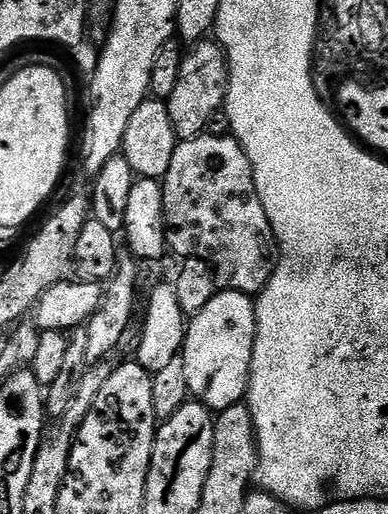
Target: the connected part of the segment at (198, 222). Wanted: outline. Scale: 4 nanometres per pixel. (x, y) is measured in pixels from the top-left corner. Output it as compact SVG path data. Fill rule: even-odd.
M201 135L187 141L179 140L172 155L172 167L168 167L166 176L161 178L161 183L162 194L164 195L162 218L166 224L166 244L169 252L171 254L175 253L178 259L195 257L197 261L202 261L206 265L209 265L210 269L214 272L215 282L223 290L234 290L249 295L259 294L262 288L268 283L272 270L272 238L268 215L264 215L264 207L260 203L260 195L256 195L256 183L252 179L252 163L248 163L248 155L244 155L244 151L238 142L238 137L234 135L228 137L208 137Z

